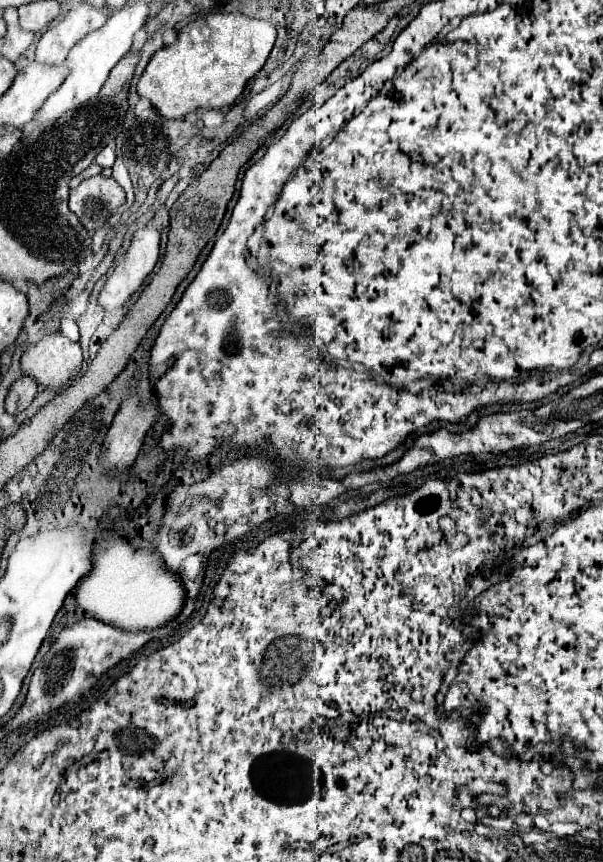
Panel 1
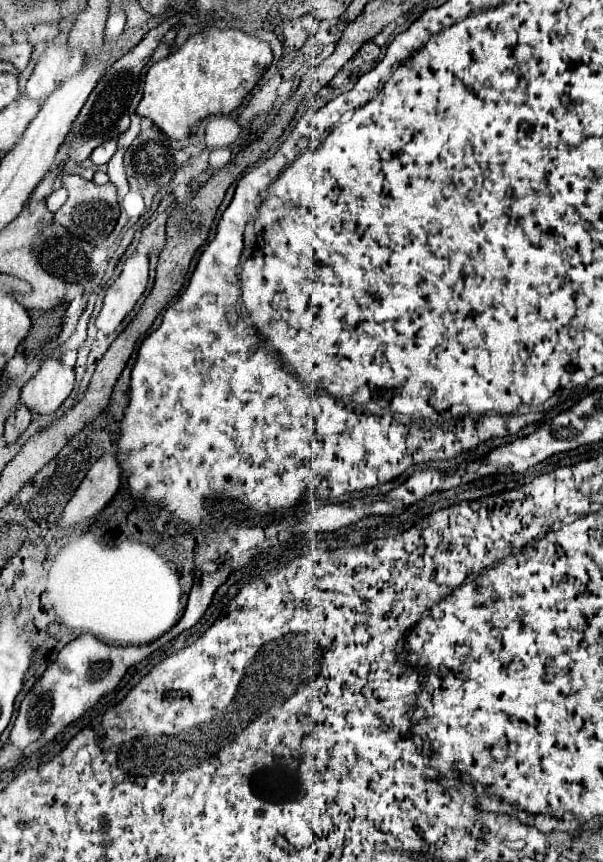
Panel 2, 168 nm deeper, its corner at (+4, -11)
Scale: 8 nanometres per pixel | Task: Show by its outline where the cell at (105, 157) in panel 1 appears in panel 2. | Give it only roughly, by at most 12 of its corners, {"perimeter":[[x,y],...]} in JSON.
{"perimeter":[[103,142],[91,154],[93,164],[107,164],[117,142]]}

